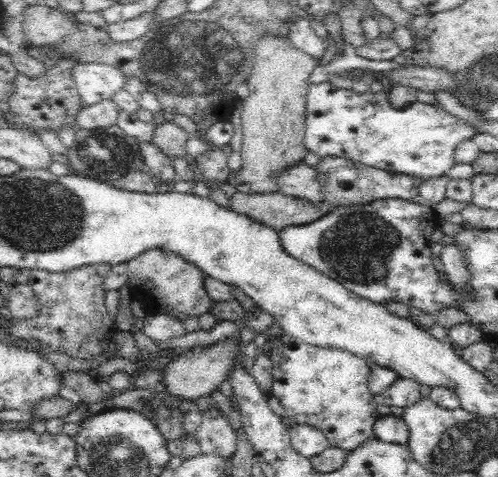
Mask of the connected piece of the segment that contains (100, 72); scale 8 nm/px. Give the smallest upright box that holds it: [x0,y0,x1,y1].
[69,62,126,107]

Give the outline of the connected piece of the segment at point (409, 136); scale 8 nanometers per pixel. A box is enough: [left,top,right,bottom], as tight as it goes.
[305,83,480,178]

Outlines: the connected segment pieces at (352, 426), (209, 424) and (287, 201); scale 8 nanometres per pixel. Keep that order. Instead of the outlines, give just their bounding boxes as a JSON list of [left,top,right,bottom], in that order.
[[269,334,380,450],[196,404,237,458],[229,192,332,232]]

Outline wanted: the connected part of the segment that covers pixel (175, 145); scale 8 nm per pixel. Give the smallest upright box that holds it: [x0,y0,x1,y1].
[152,120,193,161]

